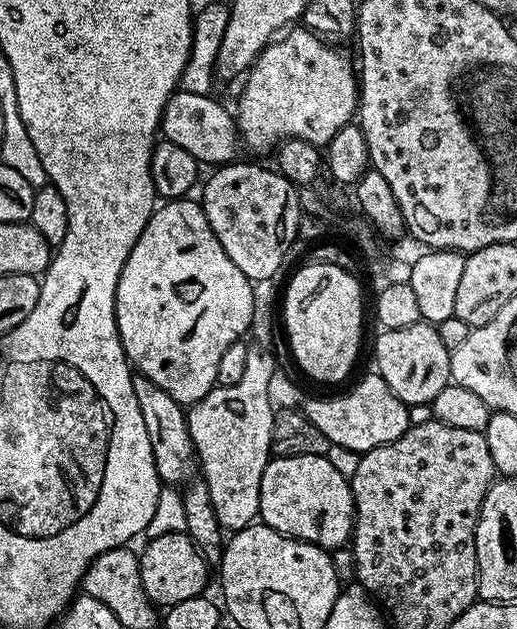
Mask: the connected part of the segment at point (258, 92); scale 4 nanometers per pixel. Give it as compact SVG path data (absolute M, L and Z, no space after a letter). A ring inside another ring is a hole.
M304 28L290 29L265 47L244 75L245 87L235 107L237 133L244 149L246 146L257 154L265 154L268 150L270 153L286 140L310 142L312 146L321 148L332 140L339 128L354 121L359 110L359 78L355 73L354 59L352 62L336 49L340 50Z

